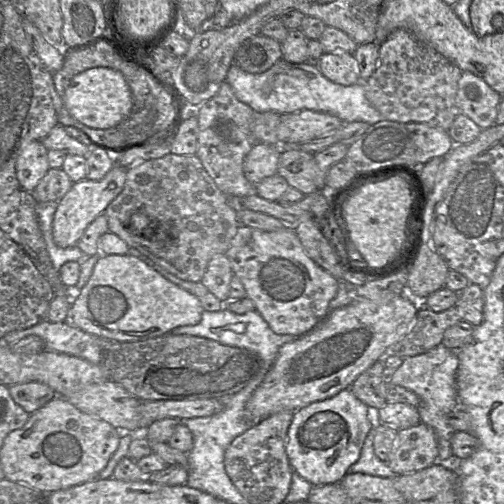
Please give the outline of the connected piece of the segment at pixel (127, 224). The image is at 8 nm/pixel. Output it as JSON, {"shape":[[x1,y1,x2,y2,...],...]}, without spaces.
{"shape":[[168,153,163,157,137,162,127,168,121,193,105,211,109,231,136,248,152,261,182,280,200,282,210,260,216,254,226,254,239,225,238,213,207,173,201,160,194,155]]}

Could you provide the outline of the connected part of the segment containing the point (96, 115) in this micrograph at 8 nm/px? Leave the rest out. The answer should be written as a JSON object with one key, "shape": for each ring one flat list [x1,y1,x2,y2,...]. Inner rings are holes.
{"shape":[[95,67,75,75,64,93,64,103,79,122,94,129,110,129,130,114,133,105,129,85,120,71,108,67]]}

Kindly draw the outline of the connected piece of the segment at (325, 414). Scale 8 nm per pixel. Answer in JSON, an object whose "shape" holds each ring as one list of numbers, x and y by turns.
{"shape":[[350,388,296,410,285,448,292,469,313,486,340,482,348,468,359,459,365,438,375,423,372,411]]}

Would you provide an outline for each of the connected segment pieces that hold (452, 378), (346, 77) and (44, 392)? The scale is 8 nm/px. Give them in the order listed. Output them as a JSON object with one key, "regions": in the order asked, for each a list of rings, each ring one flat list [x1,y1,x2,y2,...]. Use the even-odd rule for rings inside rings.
{"regions":[[[440,343,426,353,404,358,399,368,387,373,387,379,392,384,404,387,418,396,417,409,420,422,431,427,436,434,437,461,440,463,450,463,454,458,450,440,455,431,448,424,447,416,457,407,456,372,458,363,456,352]],[[324,53,318,61,318,67,334,83,350,86,360,82,360,69,354,54]],[[40,382,16,384,8,388,14,402,28,414,34,413,57,396,52,388]]]}

